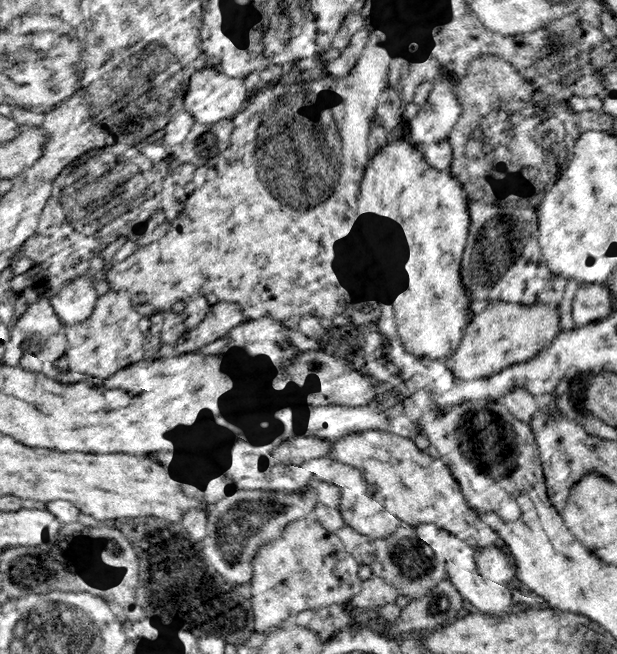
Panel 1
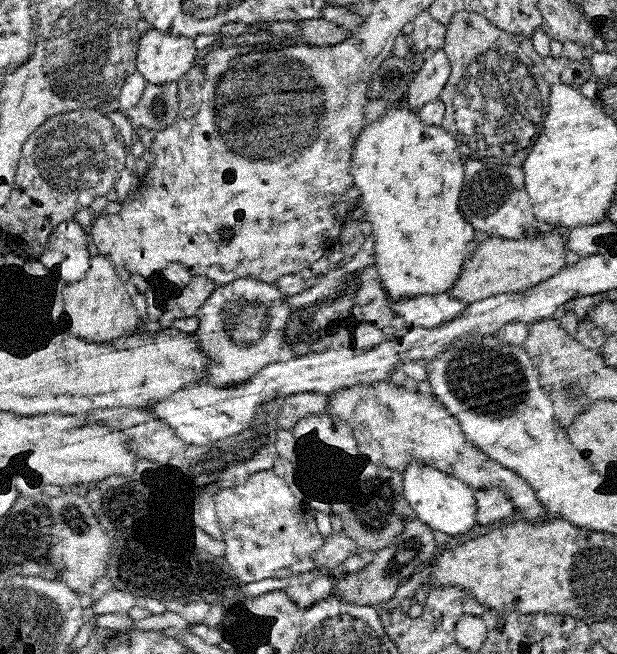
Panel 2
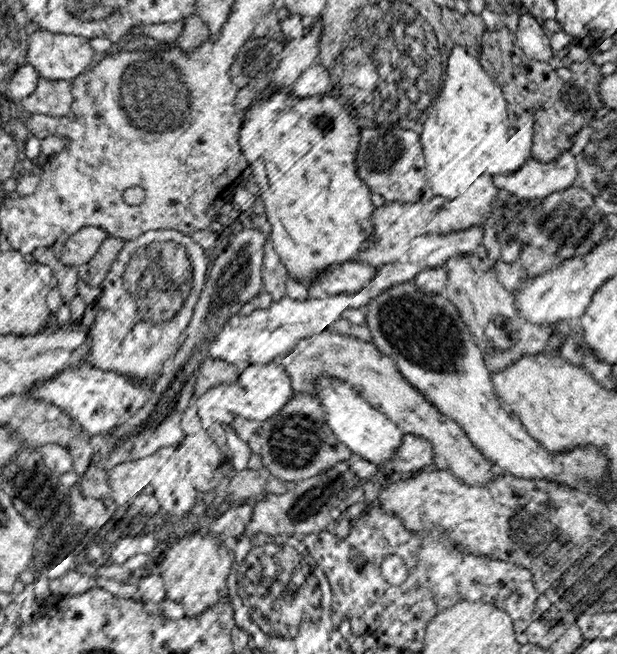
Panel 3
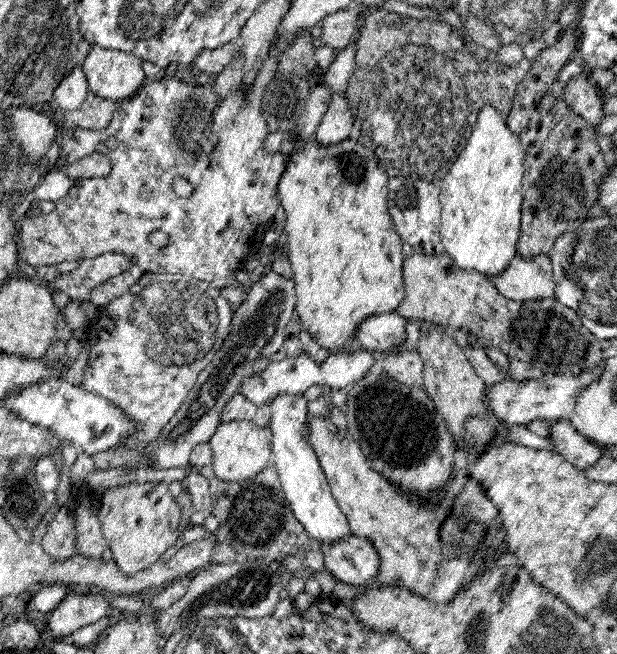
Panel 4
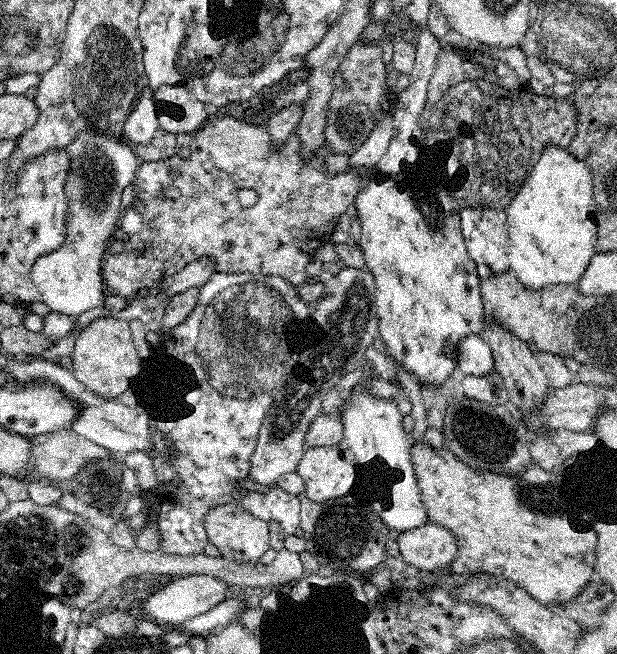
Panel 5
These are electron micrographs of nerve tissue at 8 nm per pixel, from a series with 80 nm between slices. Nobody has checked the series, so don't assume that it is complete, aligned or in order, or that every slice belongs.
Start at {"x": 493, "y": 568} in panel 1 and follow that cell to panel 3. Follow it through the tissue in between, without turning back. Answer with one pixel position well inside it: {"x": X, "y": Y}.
{"x": 418, "y": 452}

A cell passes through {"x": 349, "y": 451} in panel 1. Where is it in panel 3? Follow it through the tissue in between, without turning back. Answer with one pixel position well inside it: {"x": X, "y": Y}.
{"x": 321, "y": 352}

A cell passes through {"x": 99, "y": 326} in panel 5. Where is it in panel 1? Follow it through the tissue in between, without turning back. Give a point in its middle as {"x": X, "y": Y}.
{"x": 108, "y": 342}

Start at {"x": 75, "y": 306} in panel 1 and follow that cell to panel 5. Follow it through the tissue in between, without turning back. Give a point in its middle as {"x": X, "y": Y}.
{"x": 70, "y": 281}

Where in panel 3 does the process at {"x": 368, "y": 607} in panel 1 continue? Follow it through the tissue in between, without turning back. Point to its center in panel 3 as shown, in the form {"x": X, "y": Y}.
{"x": 249, "y": 482}

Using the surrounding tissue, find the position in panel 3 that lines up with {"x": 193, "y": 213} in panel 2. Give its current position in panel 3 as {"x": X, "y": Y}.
{"x": 100, "y": 185}

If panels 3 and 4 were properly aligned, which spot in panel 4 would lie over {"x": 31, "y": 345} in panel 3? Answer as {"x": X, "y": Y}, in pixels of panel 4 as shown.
{"x": 37, "y": 360}

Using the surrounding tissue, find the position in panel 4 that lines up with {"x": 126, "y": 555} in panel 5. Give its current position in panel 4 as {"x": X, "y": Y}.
{"x": 27, "y": 560}

